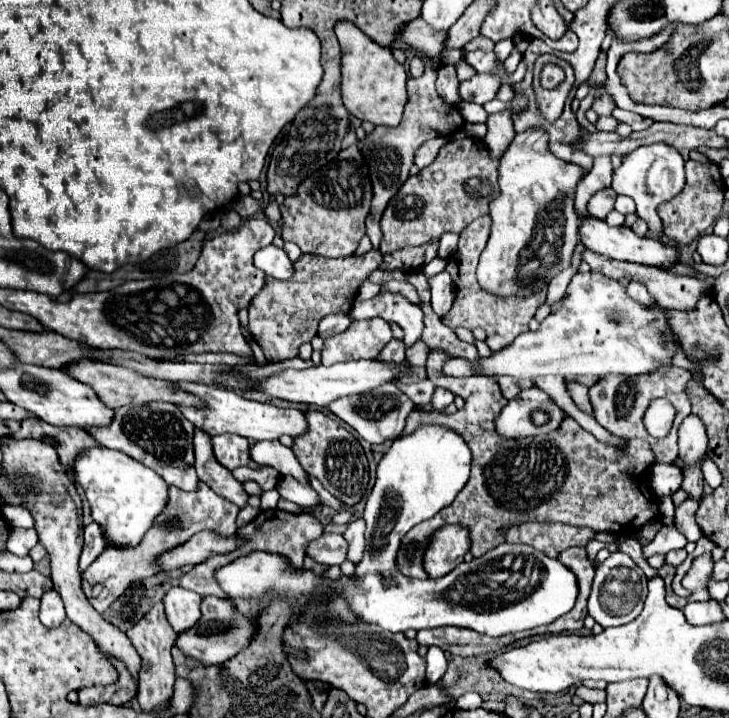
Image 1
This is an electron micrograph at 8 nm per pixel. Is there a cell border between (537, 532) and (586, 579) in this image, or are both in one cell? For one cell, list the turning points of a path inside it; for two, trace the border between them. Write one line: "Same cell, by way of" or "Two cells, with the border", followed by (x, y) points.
Two cells, with the border (558, 558), (566, 549), (569, 549), (570, 547), (585, 548)

